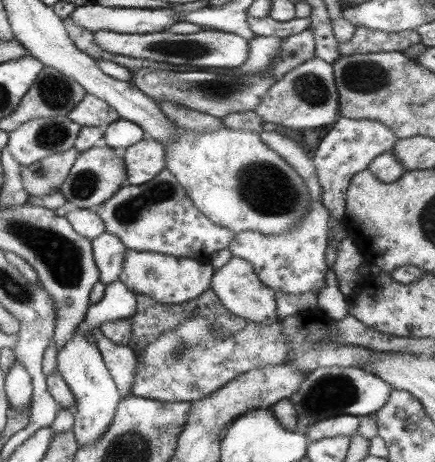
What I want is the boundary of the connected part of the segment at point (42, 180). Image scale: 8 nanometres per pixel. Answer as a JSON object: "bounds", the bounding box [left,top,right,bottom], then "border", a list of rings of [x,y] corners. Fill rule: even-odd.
{"bounds":[20,147,78,197],"border":[[[75,147],[20,168],[20,182],[27,195],[43,197],[59,191],[78,152]]]}

